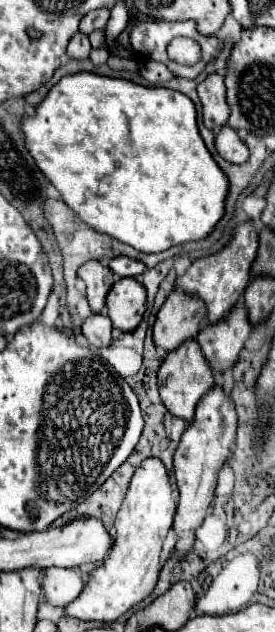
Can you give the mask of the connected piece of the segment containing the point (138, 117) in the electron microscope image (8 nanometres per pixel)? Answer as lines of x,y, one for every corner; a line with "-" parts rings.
94,73
66,75
60,79
60,83
56,83
50,89
46,99
36,107
36,115
24,117
22,131
26,135
26,147
28,147
30,155
34,157
36,165
44,171
44,175
50,179
50,183
62,193
64,203
94,231
106,233
106,235
110,235
110,237
114,237
126,245
132,245
134,249
138,249
142,253
160,253
160,251
166,251
174,245
182,245
186,241
206,239
212,233
212,229
216,227
216,223
224,217
226,195
230,189
228,177
224,175
220,165
214,161
214,157
210,155
210,151
206,149
206,145
198,133
194,103
178,91
172,91
166,87
142,87
142,85
134,85
134,83
124,81
124,79
100,77

